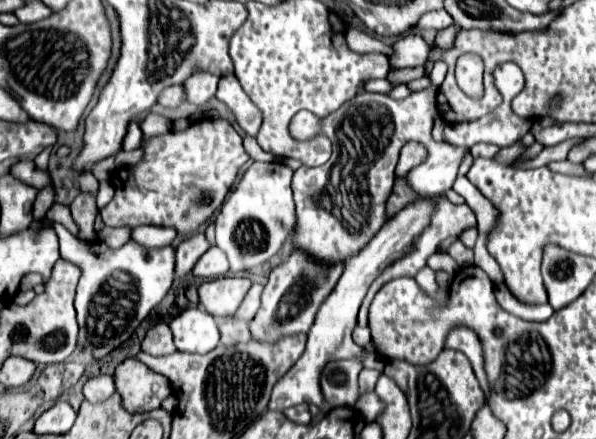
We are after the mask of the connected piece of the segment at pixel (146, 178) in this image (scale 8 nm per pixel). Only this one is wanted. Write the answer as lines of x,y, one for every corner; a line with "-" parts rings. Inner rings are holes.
200,120
194,122
184,132
168,132
156,138
150,138
144,146
144,158
134,166
116,168
112,172
112,186
116,188
114,198
110,204
100,208
100,216
108,228
136,228
136,226
166,226
174,228
178,234
194,234
220,204
224,202
224,196
228,194
230,186
234,184
238,170
248,162
248,152
244,150
242,136
226,122
226,120

